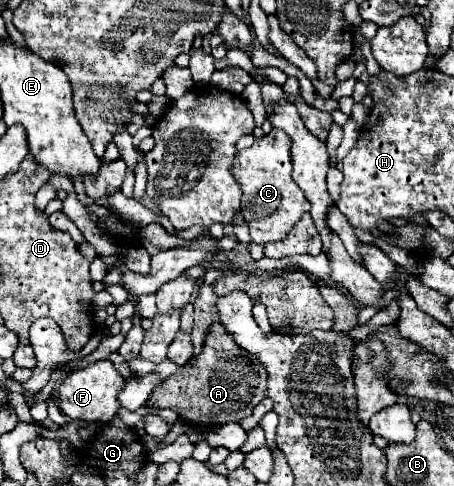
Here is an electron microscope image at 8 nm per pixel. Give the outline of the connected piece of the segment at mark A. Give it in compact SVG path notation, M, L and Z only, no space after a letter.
M212 324L204 348L180 372L172 374L158 386L148 402L160 408L172 408L180 418L198 426L218 426L238 422L252 414L252 408L266 398L266 370L252 354L234 346L234 338L222 330L222 324Z

